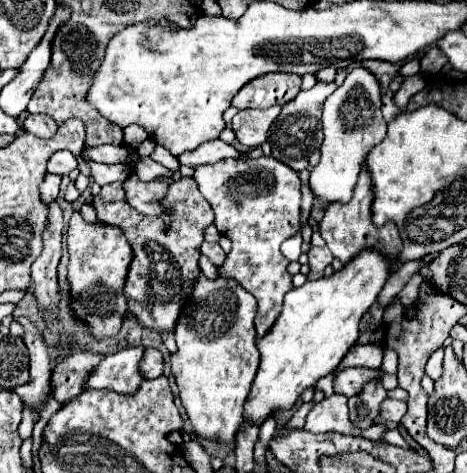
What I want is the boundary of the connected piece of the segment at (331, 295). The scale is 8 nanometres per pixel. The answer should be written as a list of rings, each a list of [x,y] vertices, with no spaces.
[[[360,252],[352,264],[344,266],[330,278],[306,282],[300,288],[292,288],[284,296],[284,306],[272,328],[258,340],[262,354],[252,390],[244,404],[244,422],[238,432],[246,426],[262,426],[272,414],[290,410],[300,394],[314,388],[316,382],[338,368],[346,352],[358,340],[360,318],[376,302],[378,292],[388,280],[388,264],[376,256],[376,252]]]

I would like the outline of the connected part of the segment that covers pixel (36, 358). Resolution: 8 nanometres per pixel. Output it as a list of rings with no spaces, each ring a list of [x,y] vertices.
[[[30,318],[20,320],[24,326],[24,344],[30,352],[30,382],[24,386],[12,388],[24,402],[34,406],[34,412],[50,398],[50,376],[52,376],[52,364],[48,358],[48,346],[44,342],[44,336],[34,326]]]

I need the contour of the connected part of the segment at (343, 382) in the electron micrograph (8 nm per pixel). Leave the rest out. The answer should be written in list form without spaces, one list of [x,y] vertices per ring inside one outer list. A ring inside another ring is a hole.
[[[344,368],[334,372],[334,392],[352,396],[360,392],[360,388],[374,378],[380,378],[382,370],[370,370],[370,368]]]

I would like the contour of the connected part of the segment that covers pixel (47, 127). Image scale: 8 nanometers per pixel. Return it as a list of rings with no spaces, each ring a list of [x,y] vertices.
[[[30,114],[26,118],[26,122],[24,122],[24,128],[30,134],[38,136],[38,138],[52,138],[56,134],[56,130],[58,130],[58,124],[50,116],[44,116],[44,114],[34,116],[34,114]]]

